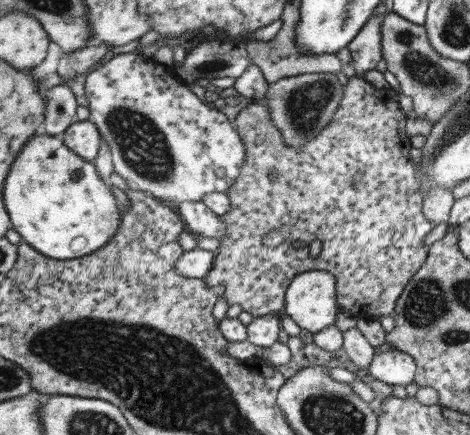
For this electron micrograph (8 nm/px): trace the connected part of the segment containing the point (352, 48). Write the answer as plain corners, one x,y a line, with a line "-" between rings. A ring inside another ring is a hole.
372,15
347,45
356,76
363,77
366,71
374,70
382,60
382,20
384,15

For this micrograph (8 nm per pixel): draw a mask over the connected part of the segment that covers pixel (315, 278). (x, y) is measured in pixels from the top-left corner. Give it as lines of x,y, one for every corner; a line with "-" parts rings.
309,270
298,274
286,290
284,311
300,329
316,334
328,326
335,325
335,319
340,310
336,296
336,277
330,271

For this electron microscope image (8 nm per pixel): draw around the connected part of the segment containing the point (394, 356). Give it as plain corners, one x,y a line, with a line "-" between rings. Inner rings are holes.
400,350
376,354
369,367
369,375
388,385
406,387
413,383
417,366
413,356

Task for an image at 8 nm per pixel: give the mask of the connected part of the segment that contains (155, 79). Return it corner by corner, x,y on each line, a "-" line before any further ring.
140,52
121,53
114,55
110,60
107,60
104,64
99,64
96,70
89,72
85,78
85,94
88,100
88,109
90,116
88,120
92,120
94,125
97,126
100,131
100,137
102,141
106,141
106,145
110,147
110,153
112,153
112,164
116,174
119,174
132,182
134,186
138,186
138,190
149,193
153,197
156,197
161,202
169,203
173,202
186,202
186,201
202,201
202,198
212,194
214,192
228,192
228,188
236,182
240,170
242,170
242,164
244,162
244,156
246,156
246,149
244,149
244,143
238,134
238,131
234,129
232,122
228,120
226,114
222,113
218,109
211,109
206,103
200,101
200,98
191,91
190,83
183,82
176,76
176,72
172,70
172,66
164,66
162,63
158,63
152,58
146,57

